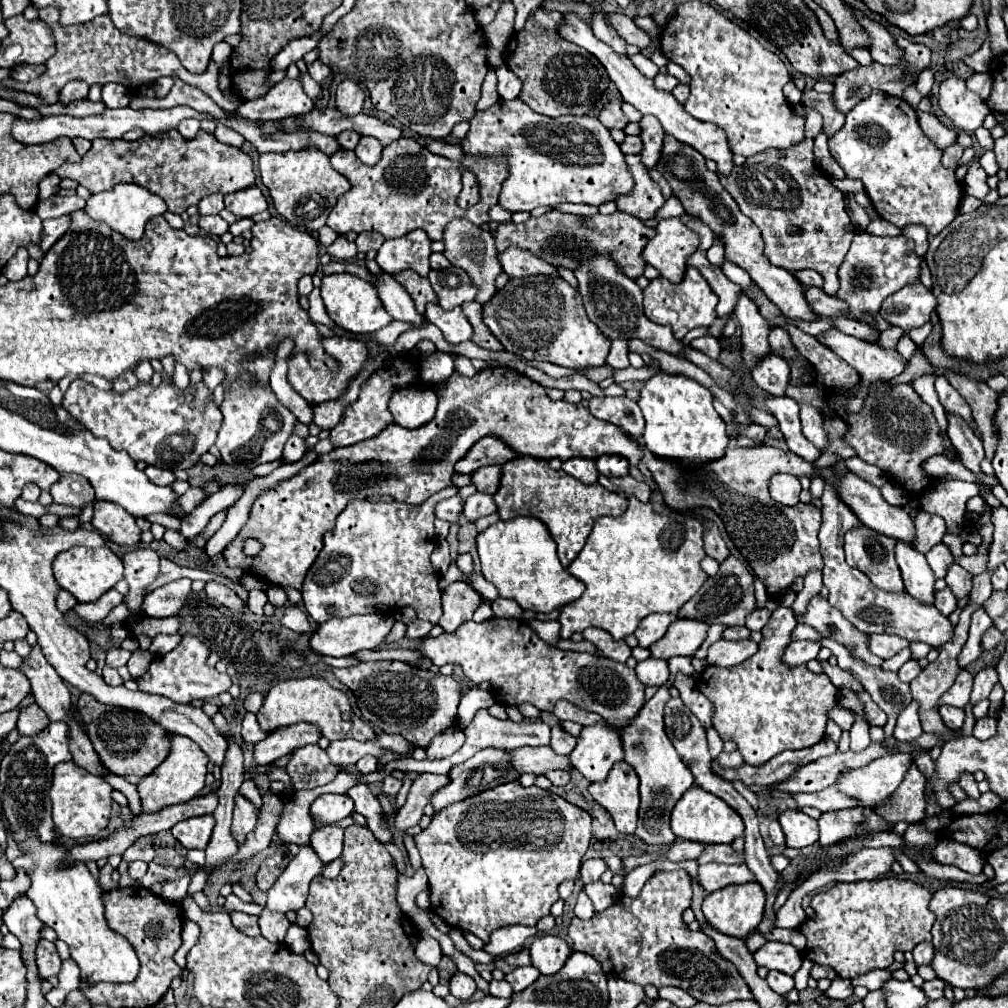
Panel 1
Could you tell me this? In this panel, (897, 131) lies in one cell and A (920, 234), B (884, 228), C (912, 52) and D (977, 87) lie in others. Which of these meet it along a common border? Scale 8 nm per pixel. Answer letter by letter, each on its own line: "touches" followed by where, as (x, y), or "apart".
A: touches (920, 224)
B: touches (890, 222)
C: touches (870, 94)
D: apart

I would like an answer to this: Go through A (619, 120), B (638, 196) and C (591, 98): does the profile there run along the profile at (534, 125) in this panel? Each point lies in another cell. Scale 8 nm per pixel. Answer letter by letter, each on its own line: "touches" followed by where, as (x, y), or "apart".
A: touches (602, 123)
B: touches (632, 178)
C: touches (552, 116)

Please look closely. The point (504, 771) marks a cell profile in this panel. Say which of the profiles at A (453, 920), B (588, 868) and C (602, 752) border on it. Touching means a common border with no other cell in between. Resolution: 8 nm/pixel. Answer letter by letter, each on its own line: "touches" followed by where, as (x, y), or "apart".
A: touches (475, 794)
B: apart
C: apart

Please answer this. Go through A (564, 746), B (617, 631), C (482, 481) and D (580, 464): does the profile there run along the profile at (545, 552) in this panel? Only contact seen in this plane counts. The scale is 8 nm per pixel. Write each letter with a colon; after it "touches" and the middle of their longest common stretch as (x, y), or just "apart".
A: apart
B: touches (582, 582)
C: apart
D: apart

